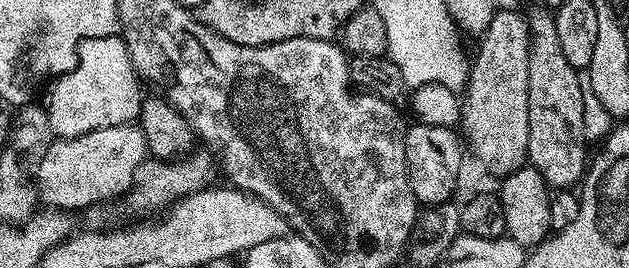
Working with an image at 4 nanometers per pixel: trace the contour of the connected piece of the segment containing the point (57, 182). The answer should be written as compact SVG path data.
M134 123L55 140L48 145L36 168L37 200L54 211L71 211L98 205L120 193L129 194L134 177L147 157L146 140Z

